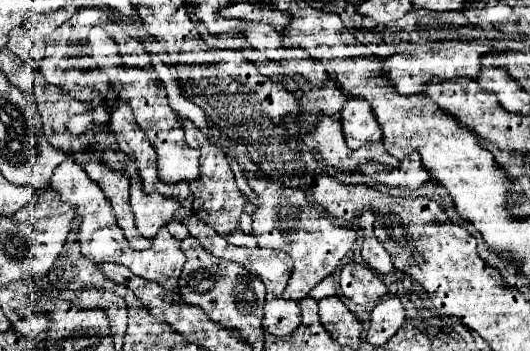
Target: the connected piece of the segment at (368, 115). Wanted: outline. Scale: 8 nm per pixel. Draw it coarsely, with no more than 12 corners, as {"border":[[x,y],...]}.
{"border":[[367,100],[339,112],[351,150],[379,142],[383,132]]}

